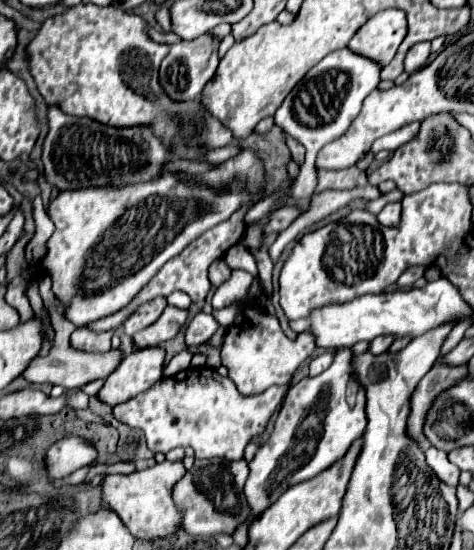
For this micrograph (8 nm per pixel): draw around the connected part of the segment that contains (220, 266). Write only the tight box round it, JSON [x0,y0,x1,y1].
[209,258,231,286]

